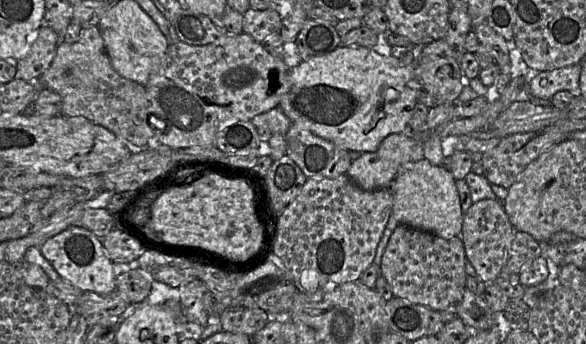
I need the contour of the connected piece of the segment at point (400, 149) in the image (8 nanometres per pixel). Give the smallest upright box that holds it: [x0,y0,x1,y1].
[346,133,423,191]

